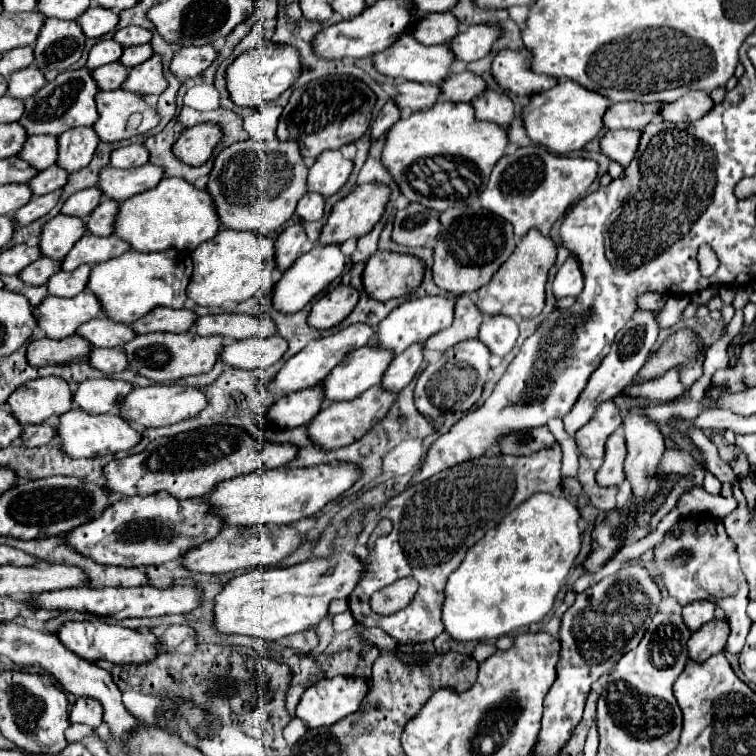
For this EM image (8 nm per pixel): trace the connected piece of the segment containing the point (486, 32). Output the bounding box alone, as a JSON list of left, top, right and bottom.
[446,24,500,62]

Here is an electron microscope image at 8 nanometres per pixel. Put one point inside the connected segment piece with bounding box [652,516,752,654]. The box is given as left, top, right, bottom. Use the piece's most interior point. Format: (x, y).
(701, 562)

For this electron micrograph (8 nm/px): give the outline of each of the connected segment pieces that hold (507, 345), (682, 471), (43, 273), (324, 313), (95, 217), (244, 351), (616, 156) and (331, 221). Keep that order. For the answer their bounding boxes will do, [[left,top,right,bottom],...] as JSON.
[[478,314,518,358],[660,448,704,486],[18,256,60,286],[308,286,358,330],[86,198,118,236],[220,336,288,370],[600,130,640,166],[318,184,390,246]]

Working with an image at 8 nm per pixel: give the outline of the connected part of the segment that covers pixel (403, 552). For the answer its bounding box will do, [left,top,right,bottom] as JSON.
[348,444,562,644]

